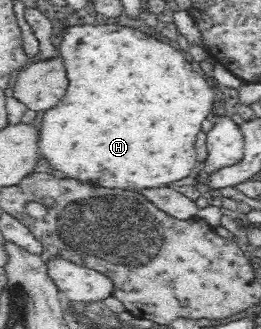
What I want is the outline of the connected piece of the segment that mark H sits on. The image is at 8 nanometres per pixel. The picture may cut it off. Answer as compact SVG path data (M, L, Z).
M84 23L69 27L68 32L62 35L62 42L58 49L59 56L65 64L69 85L66 95L60 100L60 103L44 111L41 117L44 121L42 121L40 147L42 147L44 159L48 159L52 163L52 167L62 171L66 177L78 177L82 181L96 181L98 185L104 185L104 187L130 187L130 183L132 183L132 185L140 185L140 189L136 189L136 191L141 191L142 188L157 188L170 185L174 181L188 177L197 163L194 145L199 136L200 127L202 127L204 119L210 115L210 111L216 105L217 99L212 86L208 84L206 79L202 78L202 75L198 75L194 71L194 65L186 59L186 55L180 50L174 49L172 45L164 43L164 41L159 41L154 37L150 37L150 35L146 35L144 31L134 29L130 24L98 25L94 23L89 25Z

